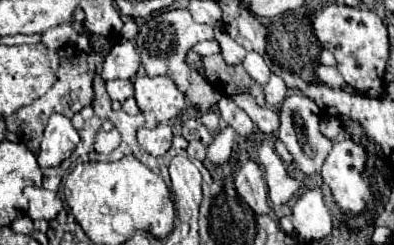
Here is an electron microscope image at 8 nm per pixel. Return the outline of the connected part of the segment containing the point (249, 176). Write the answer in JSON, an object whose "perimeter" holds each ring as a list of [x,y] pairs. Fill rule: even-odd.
{"perimeter":[[[248,161],[242,165],[234,177],[234,185],[238,195],[252,207],[254,213],[268,213],[274,217],[270,205],[268,205],[268,193],[266,193],[266,183],[262,179],[262,171],[256,161]]]}

